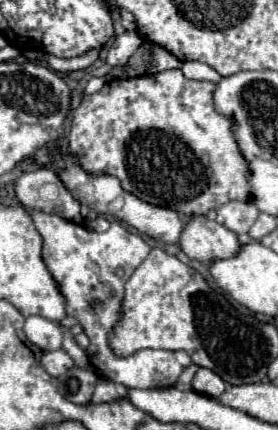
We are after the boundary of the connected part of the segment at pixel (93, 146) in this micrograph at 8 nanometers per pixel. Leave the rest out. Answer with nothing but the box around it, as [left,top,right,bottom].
[69,70,249,216]

